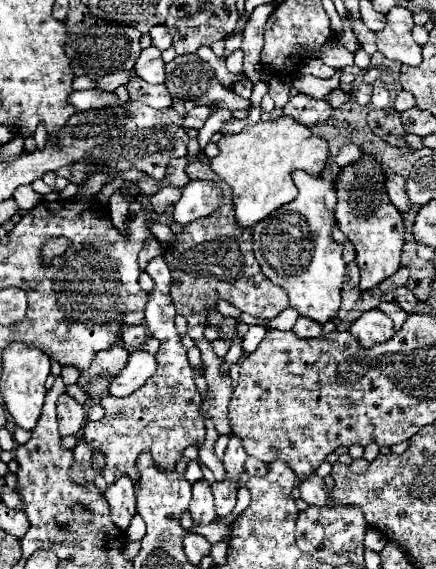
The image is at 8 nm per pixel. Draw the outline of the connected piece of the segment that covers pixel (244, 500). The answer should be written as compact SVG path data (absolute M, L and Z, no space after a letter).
M243 486L238 489L237 502L233 512L225 518L217 518L214 522L218 524L232 525L232 523L244 512L247 506L249 506L249 492L247 492L247 487Z

